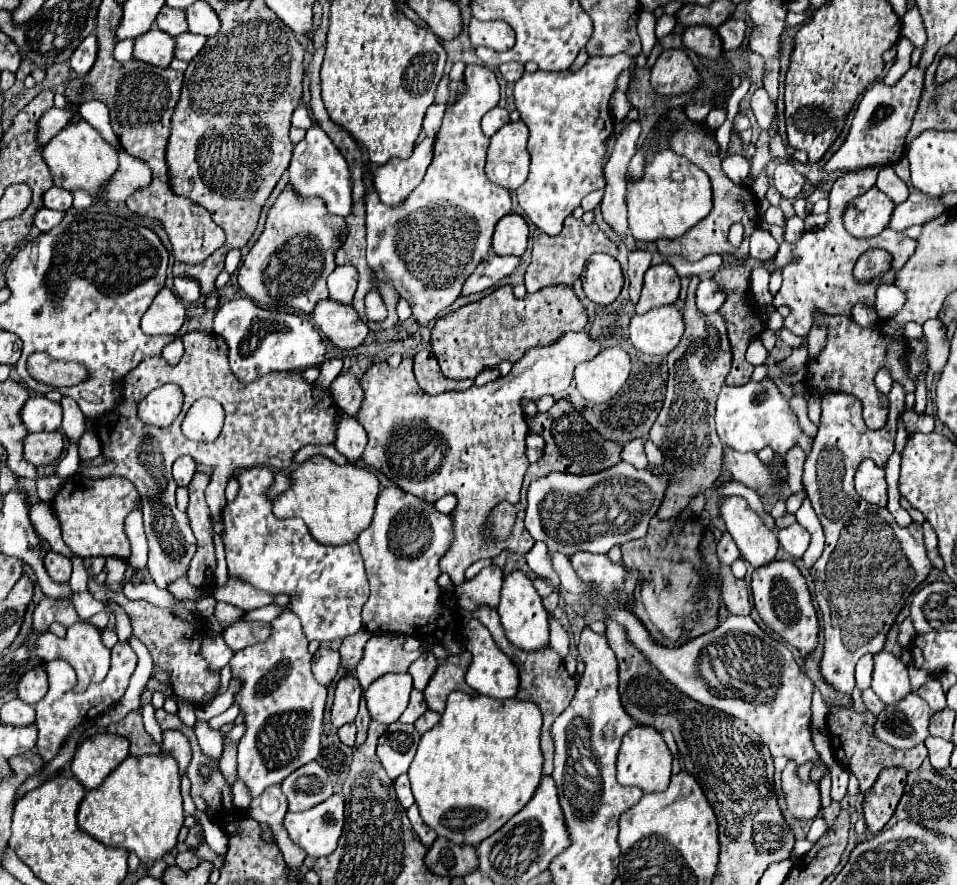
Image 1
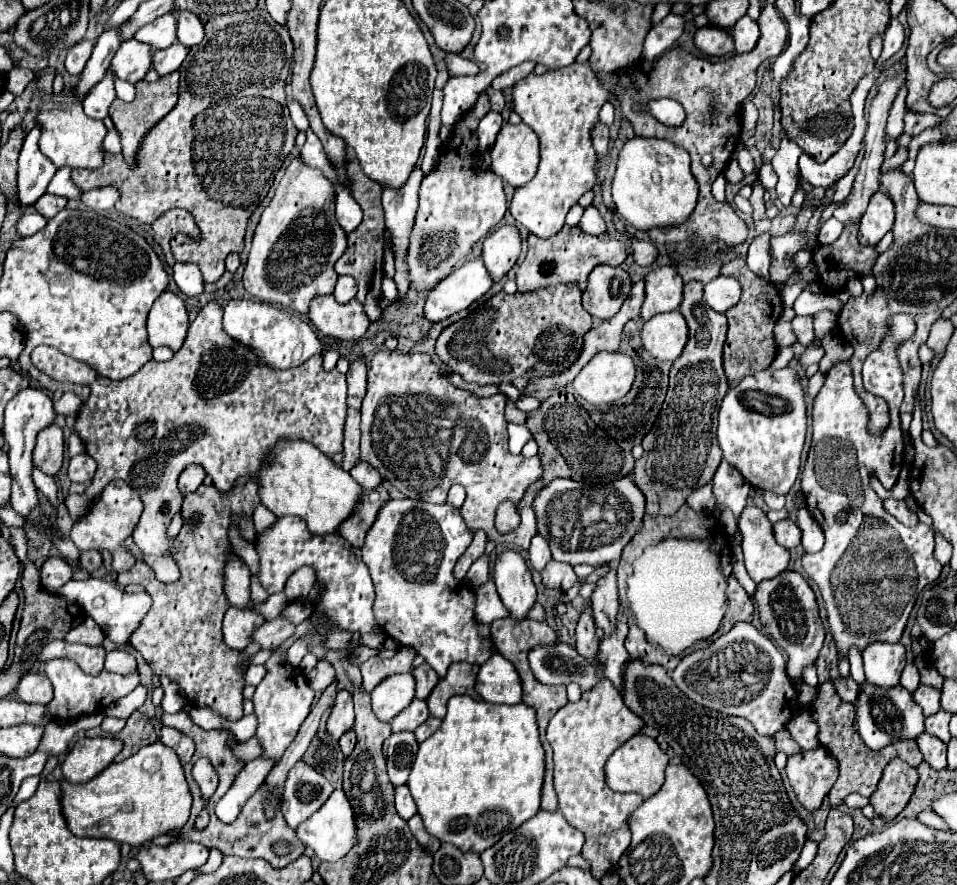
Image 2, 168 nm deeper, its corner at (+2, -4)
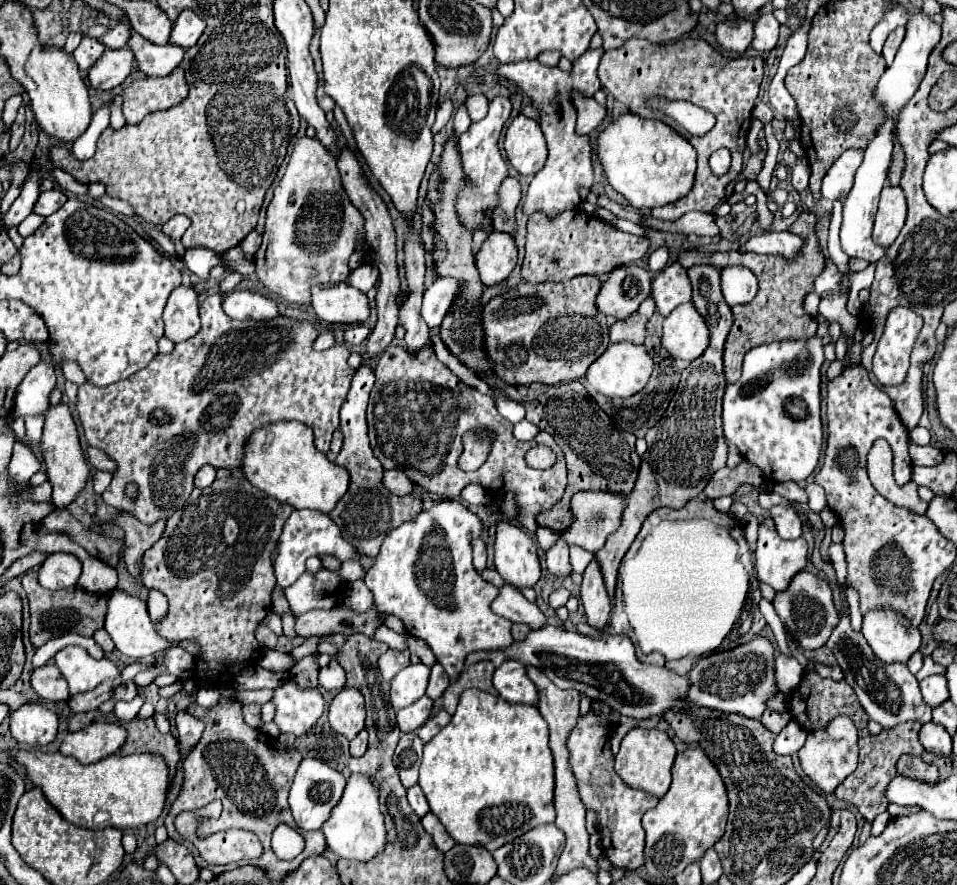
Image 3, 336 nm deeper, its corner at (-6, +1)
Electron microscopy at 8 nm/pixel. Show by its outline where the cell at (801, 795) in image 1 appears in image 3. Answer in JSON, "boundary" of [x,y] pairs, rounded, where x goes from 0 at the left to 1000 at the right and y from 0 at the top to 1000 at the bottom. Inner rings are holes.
{"boundary":[[[887,810],[870,812],[864,824],[847,826],[843,831],[841,842],[835,846],[835,860],[841,876],[856,889],[860,898],[866,898],[875,892],[875,887],[893,871],[896,867],[896,824]]]}

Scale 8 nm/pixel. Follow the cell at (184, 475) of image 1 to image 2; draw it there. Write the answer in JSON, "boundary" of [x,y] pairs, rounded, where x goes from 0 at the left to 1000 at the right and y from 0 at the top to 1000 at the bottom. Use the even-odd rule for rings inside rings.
{"boundary":[[[202,524],[202,527],[197,527],[197,529],[193,529],[189,533],[189,538],[187,538],[187,554],[191,558],[204,556],[212,547],[212,542],[214,542],[214,531],[210,527]]]}

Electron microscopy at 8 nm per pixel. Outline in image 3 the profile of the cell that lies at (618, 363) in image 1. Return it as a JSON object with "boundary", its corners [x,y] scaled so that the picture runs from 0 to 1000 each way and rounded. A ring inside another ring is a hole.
{"boundary":[[[643,388],[643,390],[636,390],[634,397],[618,410],[618,415],[611,421],[611,428],[628,446],[643,451],[643,449],[659,449],[666,442],[670,442],[676,435],[676,428],[678,428],[680,419],[682,419],[682,408],[676,401],[672,390]]]}

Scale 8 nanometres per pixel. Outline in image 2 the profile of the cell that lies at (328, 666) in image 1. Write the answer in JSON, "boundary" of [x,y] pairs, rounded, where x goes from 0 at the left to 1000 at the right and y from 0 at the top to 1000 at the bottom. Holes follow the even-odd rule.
{"boundary":[[[333,746],[333,750],[321,762],[321,768],[329,782],[338,782],[350,768],[350,755],[344,748]]]}

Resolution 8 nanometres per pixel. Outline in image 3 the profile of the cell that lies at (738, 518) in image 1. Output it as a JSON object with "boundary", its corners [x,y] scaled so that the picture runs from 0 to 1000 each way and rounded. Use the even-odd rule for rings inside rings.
{"boundary":[[[799,586],[793,595],[789,634],[791,652],[806,661],[810,668],[818,668],[829,650],[841,641],[843,614],[841,609],[816,609],[810,600],[810,591],[806,586]]]}

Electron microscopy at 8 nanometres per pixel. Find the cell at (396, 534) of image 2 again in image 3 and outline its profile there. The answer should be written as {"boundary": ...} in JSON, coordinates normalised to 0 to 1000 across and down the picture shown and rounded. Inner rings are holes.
{"boundary":[[[459,566],[448,577],[434,582],[429,591],[421,591],[404,602],[396,620],[394,636],[381,652],[383,663],[392,672],[394,688],[398,693],[415,695],[427,718],[442,722],[471,769],[480,765],[490,738],[519,736],[536,727],[532,699],[526,699],[513,690],[513,679],[519,675],[521,666],[503,654],[503,650],[494,643],[492,611],[498,607],[505,607],[505,591],[496,580],[492,580],[480,566]]]}

